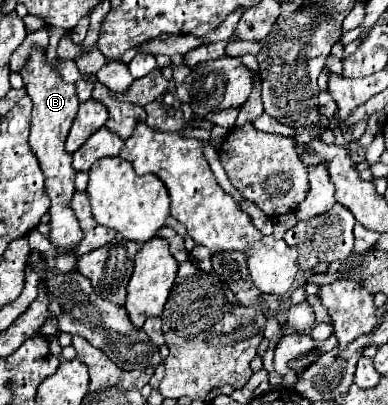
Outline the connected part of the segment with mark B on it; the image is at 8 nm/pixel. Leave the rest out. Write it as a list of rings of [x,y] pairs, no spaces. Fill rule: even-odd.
[[[33,46],[25,66],[21,68],[21,78],[25,82],[25,90],[29,94],[29,98],[33,100],[33,114],[31,114],[31,134],[29,134],[29,144],[33,148],[33,152],[37,154],[39,158],[39,164],[41,164],[41,170],[43,174],[47,176],[47,194],[51,198],[51,208],[49,208],[49,214],[51,214],[51,234],[49,234],[49,240],[57,246],[59,254],[57,254],[57,268],[59,270],[73,270],[75,264],[77,264],[77,258],[63,250],[69,250],[69,248],[75,248],[81,240],[81,228],[75,220],[75,214],[71,212],[69,204],[71,204],[71,196],[75,194],[75,170],[71,166],[71,154],[65,150],[65,138],[69,134],[69,128],[71,128],[71,122],[77,114],[77,106],[79,106],[79,100],[77,100],[77,90],[75,90],[75,84],[67,84],[63,82],[61,74],[57,72],[55,64],[47,60],[47,52],[43,48],[37,48]]]

